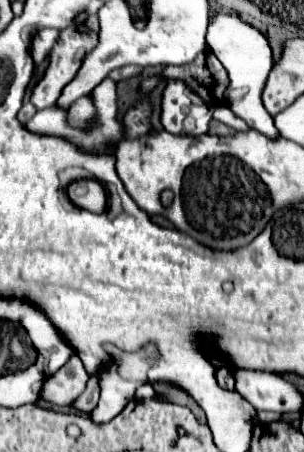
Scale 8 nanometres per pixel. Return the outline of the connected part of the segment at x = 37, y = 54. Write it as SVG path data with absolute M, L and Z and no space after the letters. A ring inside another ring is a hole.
M42 29L31 41L31 54L35 67L38 67L49 55L50 47L58 39L58 29Z

